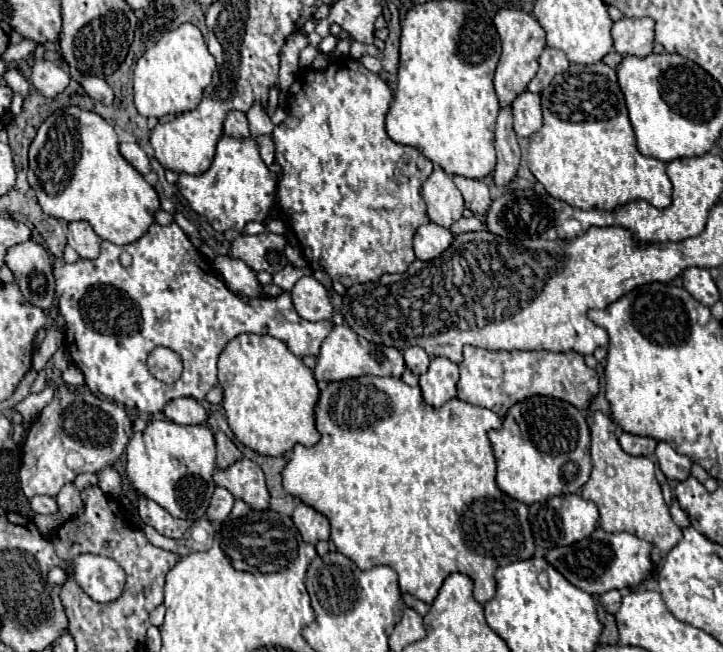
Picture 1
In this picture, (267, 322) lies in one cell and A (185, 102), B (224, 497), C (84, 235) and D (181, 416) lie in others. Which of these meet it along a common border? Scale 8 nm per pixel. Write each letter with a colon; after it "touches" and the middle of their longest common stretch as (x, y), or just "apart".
A: apart
B: apart
C: touches (97, 256)
D: touches (180, 397)

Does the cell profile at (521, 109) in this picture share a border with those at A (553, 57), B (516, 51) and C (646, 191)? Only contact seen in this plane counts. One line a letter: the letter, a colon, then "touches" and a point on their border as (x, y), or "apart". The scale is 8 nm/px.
A: touches (533, 92)
B: touches (517, 96)
C: touches (542, 117)

